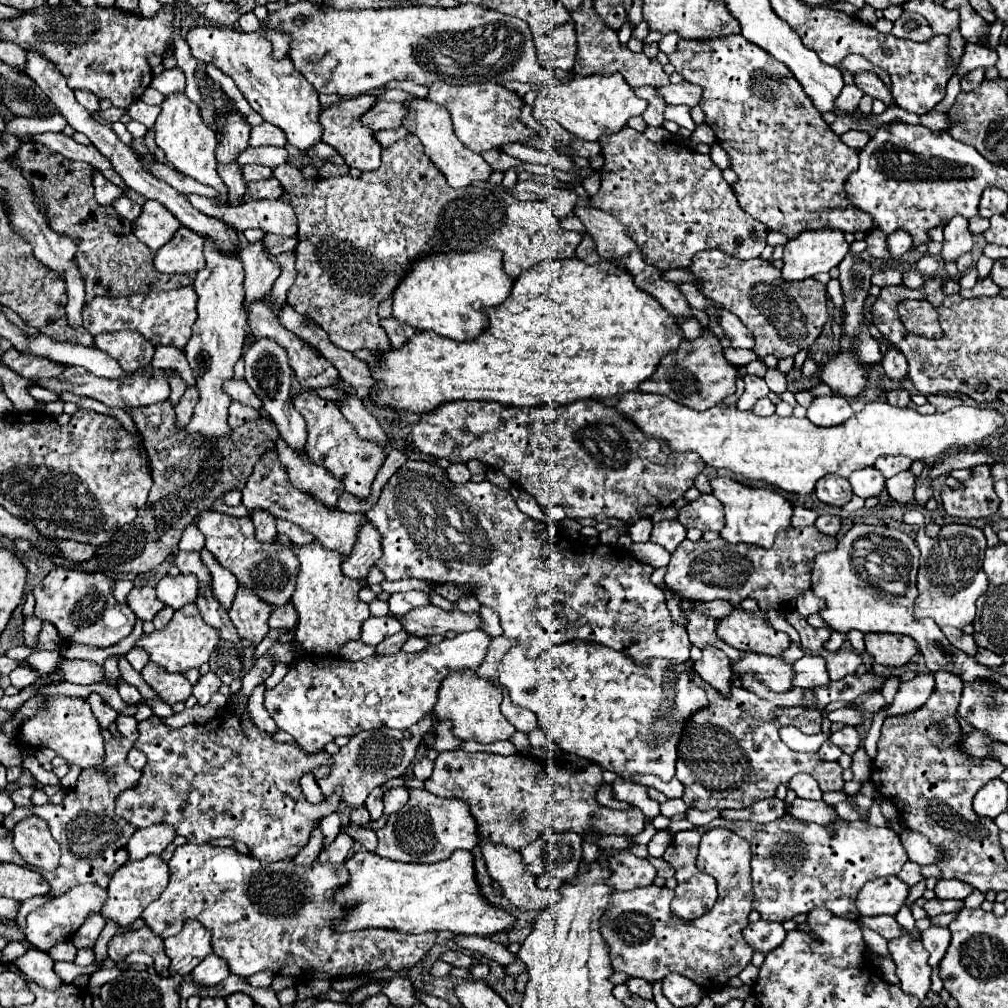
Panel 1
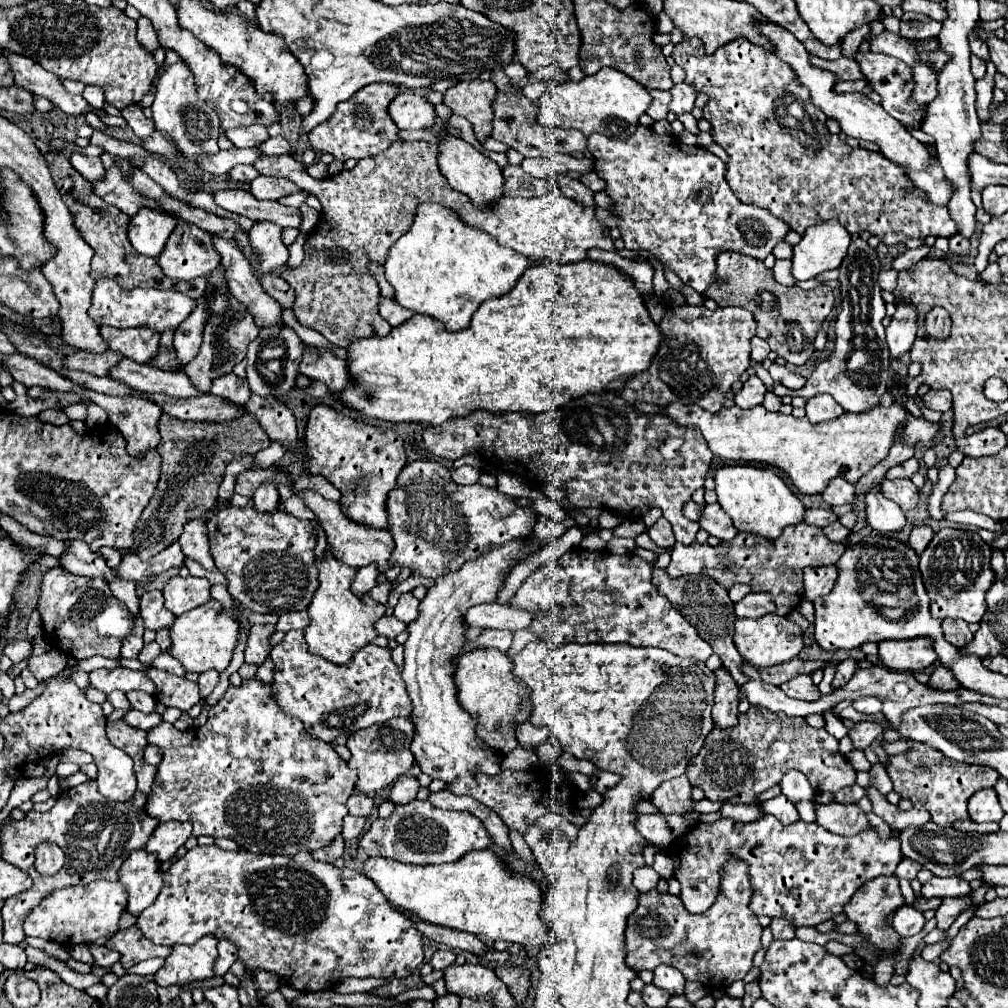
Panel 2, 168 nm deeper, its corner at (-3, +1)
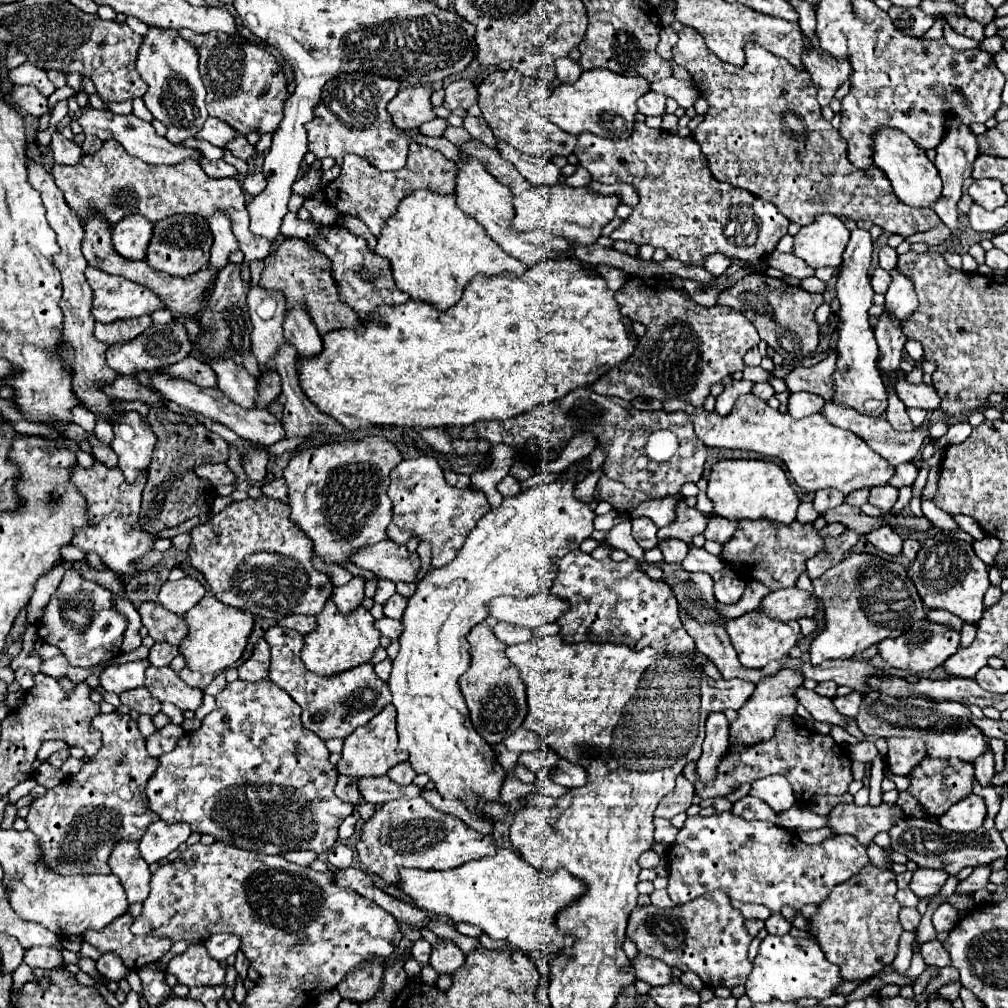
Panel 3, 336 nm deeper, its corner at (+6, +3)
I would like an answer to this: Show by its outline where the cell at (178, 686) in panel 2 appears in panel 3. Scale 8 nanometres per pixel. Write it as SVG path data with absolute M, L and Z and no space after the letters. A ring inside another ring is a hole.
M169 666L165 668L147 668L145 676L145 688L161 700L161 702L171 702L181 710L197 710L203 702L203 690L187 686L179 674L175 674Z

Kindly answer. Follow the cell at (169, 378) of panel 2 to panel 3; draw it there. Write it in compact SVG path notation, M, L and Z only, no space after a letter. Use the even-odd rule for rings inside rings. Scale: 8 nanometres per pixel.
M153 374L151 376L153 380L153 386L163 394L167 396L171 402L187 408L187 410L193 410L205 418L211 418L215 422L221 422L225 424L227 428L231 428L235 434L239 434L241 438L249 440L249 442L255 442L255 444L275 444L279 440L285 438L285 430L283 430L283 424L269 412L269 410L259 410L259 408L251 408L251 410L245 410L245 408L237 408L237 404L233 404L227 396L221 396L221 392L217 388L197 388L197 384L189 384L187 380L177 380L177 378L169 378L169 376L163 376L163 374Z

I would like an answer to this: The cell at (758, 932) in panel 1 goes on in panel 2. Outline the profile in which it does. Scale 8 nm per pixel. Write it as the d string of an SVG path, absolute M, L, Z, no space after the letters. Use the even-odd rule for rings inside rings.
M774 918L770 922L770 930L772 930L774 940L792 940L794 938L794 926L790 926L790 922L782 918Z

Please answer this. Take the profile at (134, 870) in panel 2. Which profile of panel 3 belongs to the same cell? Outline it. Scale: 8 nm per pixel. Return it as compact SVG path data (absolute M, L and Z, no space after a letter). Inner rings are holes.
M121 840L113 846L113 852L109 856L109 866L115 876L119 876L129 904L133 902L145 902L149 896L149 864L141 860L141 854L137 852L137 842Z

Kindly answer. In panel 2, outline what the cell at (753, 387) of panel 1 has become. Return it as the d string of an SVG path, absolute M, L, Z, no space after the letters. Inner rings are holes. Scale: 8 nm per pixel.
M750 376L742 390L736 394L734 402L740 406L740 408L752 408L752 406L758 406L762 404L762 398L766 394L766 386L762 384L762 380L758 376Z

